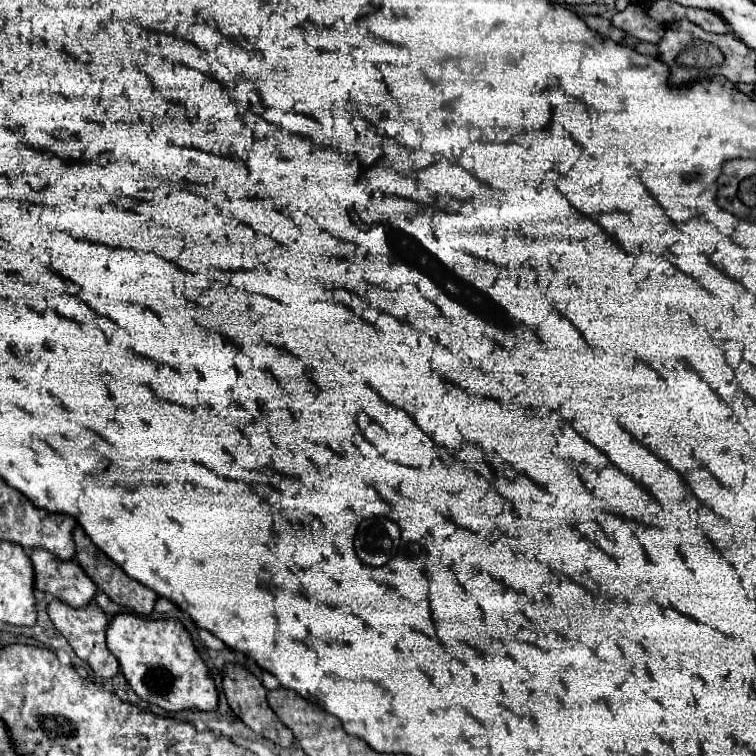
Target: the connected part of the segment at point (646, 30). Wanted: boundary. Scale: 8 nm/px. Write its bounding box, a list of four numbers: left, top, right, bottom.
[612,5,664,43]

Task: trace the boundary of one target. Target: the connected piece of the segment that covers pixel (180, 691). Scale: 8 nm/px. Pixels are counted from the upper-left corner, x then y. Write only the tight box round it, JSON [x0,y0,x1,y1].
[106,613,218,711]

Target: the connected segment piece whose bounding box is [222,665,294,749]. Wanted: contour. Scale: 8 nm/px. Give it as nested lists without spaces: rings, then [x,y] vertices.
[[[228,665],[226,671],[224,671],[224,677],[222,677],[222,687],[224,687],[224,693],[226,693],[226,699],[228,699],[228,705],[232,707],[232,711],[236,713],[236,717],[248,725],[254,733],[262,733],[264,739],[280,745],[280,747],[292,747],[294,743],[294,735],[284,727],[284,723],[274,715],[274,711],[268,707],[266,703],[266,689],[262,687],[262,683],[250,673],[246,671],[244,667],[240,665]]]

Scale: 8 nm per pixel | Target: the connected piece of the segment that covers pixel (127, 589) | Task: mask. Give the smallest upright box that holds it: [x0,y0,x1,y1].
[74,525,158,615]

